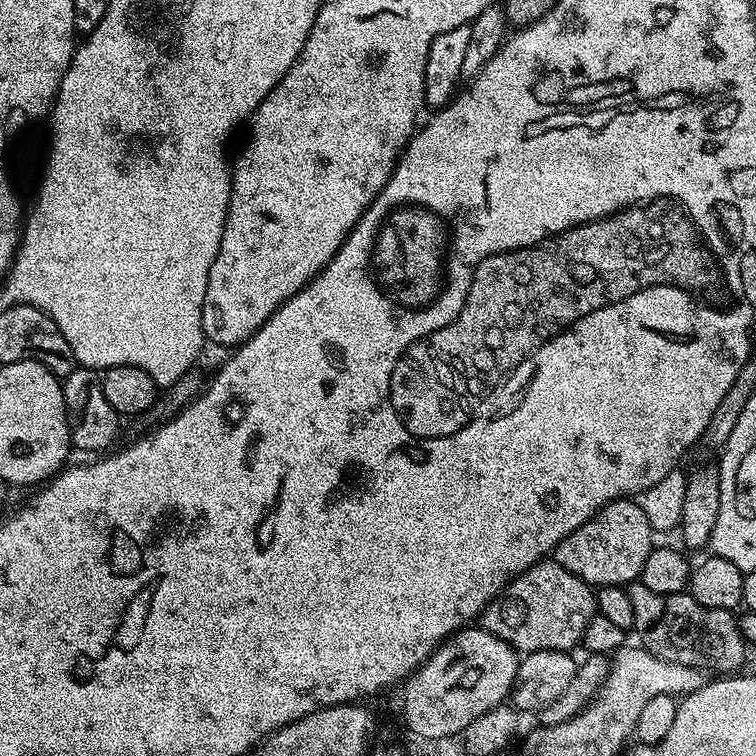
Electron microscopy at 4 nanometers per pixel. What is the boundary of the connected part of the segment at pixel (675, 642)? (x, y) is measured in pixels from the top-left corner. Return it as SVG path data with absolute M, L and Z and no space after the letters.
M639 582L627 585L630 602L634 605L635 635L641 636L643 647L666 662L674 662L691 668L702 668L709 674L736 674L744 664L746 643L740 633L740 621L732 612L714 610L698 603L688 592L678 594L654 594Z

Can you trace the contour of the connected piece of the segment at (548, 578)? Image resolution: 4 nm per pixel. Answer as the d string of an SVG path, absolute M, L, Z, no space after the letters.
M555 559L539 560L530 570L516 577L483 612L478 620L482 627L502 638L517 653L527 654L538 650L572 652L581 647L586 626L597 615L593 589L582 578L570 574Z

